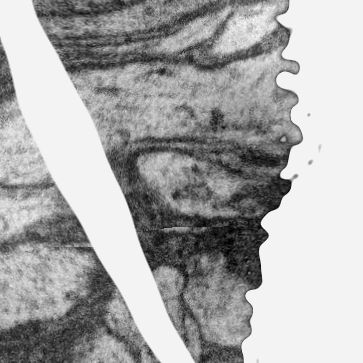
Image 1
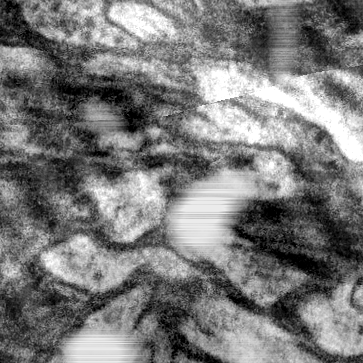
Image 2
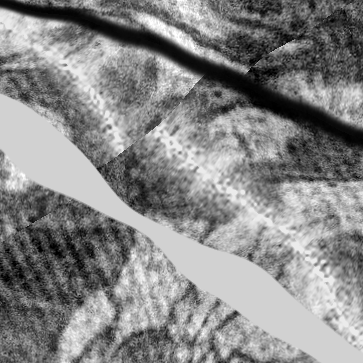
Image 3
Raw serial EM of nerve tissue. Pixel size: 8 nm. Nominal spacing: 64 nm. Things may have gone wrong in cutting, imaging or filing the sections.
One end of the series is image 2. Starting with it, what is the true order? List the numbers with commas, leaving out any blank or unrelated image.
2, 1, 3

